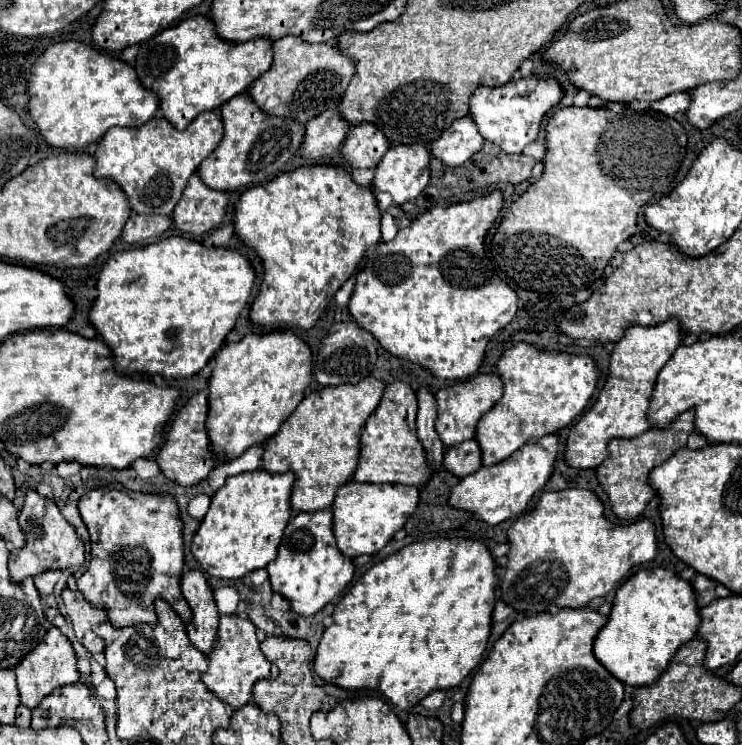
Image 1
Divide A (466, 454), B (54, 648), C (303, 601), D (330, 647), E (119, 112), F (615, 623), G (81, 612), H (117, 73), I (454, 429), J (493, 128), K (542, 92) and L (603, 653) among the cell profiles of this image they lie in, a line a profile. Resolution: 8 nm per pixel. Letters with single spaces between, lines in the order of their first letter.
A
B
C
D
E H
F L
G
I
J K

